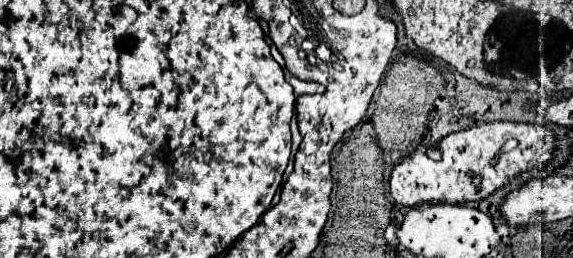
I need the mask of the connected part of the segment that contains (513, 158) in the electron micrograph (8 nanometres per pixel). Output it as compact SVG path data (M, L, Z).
M491 122L469 130L445 136L439 142L441 160L431 160L423 146L393 168L391 196L401 206L415 206L421 202L451 202L467 204L491 196L509 180L527 170L543 170L551 164L555 154L557 134L541 124L523 122Z

